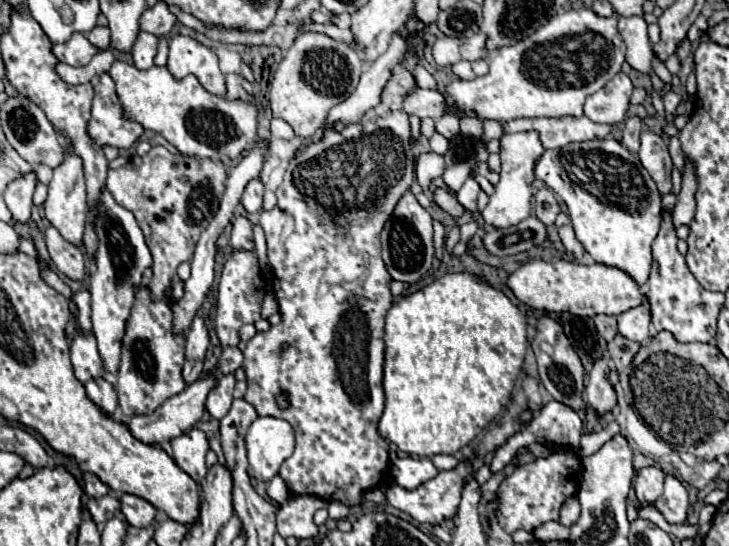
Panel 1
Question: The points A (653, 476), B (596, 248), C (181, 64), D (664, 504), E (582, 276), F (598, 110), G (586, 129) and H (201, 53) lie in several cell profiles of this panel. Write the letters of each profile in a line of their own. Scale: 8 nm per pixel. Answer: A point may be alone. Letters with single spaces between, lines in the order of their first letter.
A
B
C H
D
E
F
G

